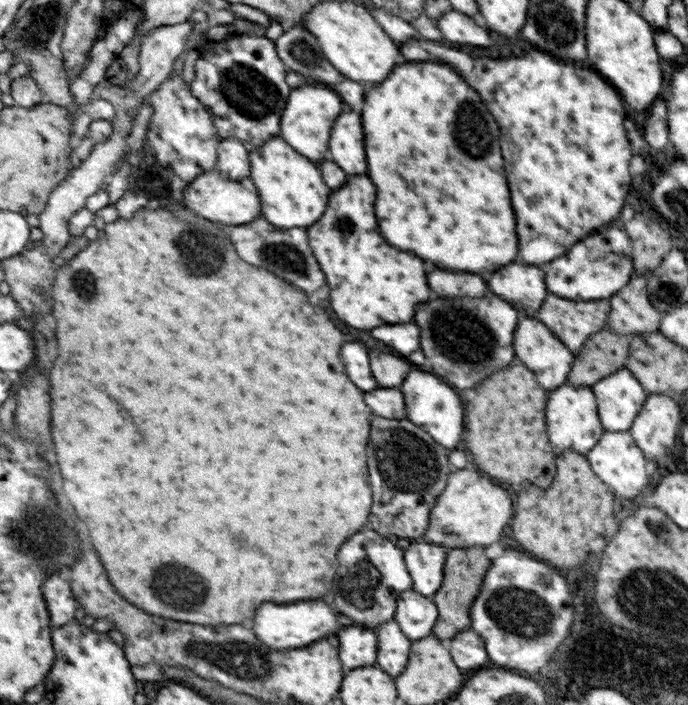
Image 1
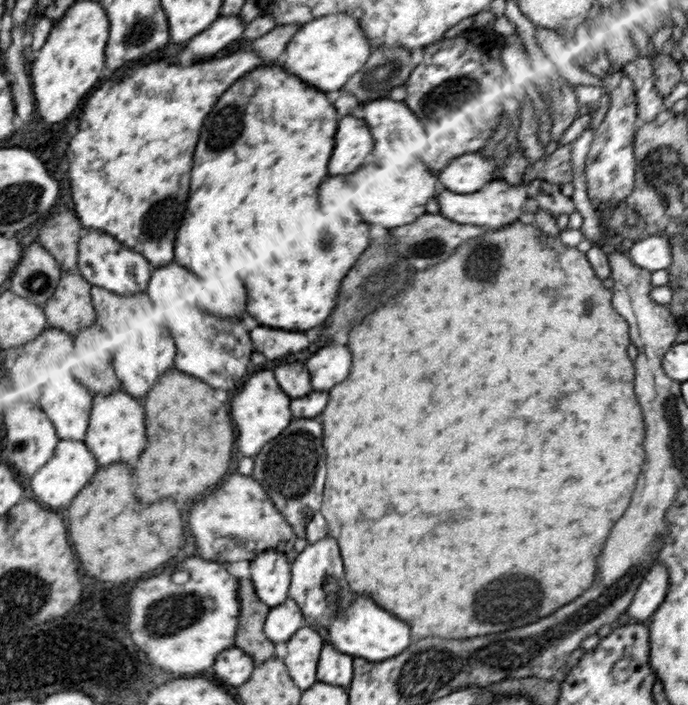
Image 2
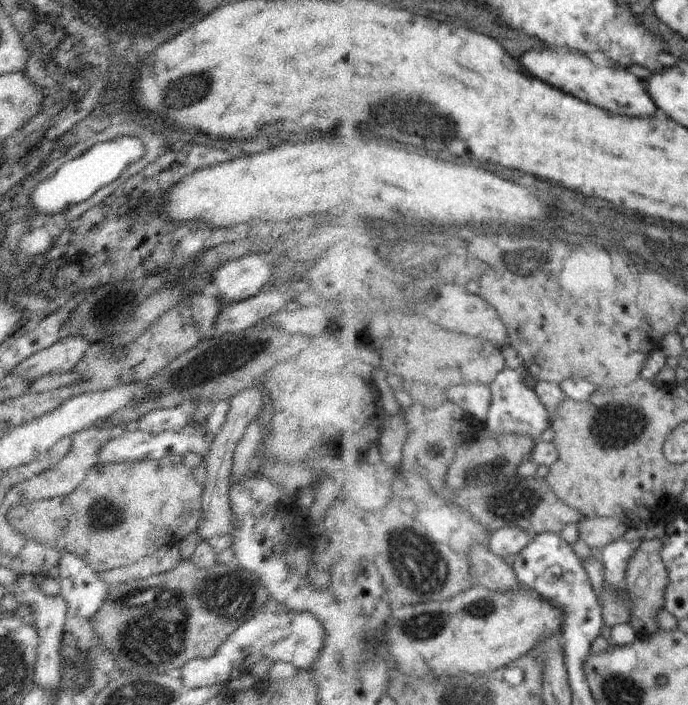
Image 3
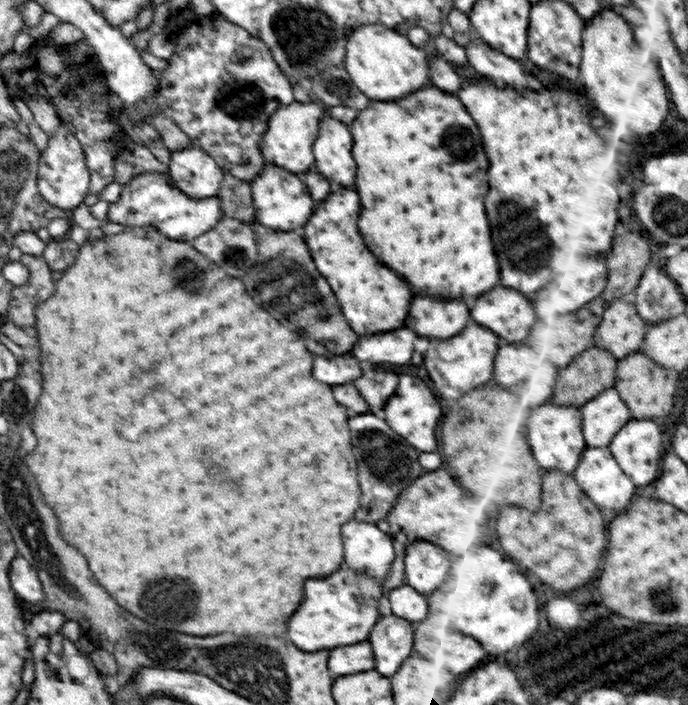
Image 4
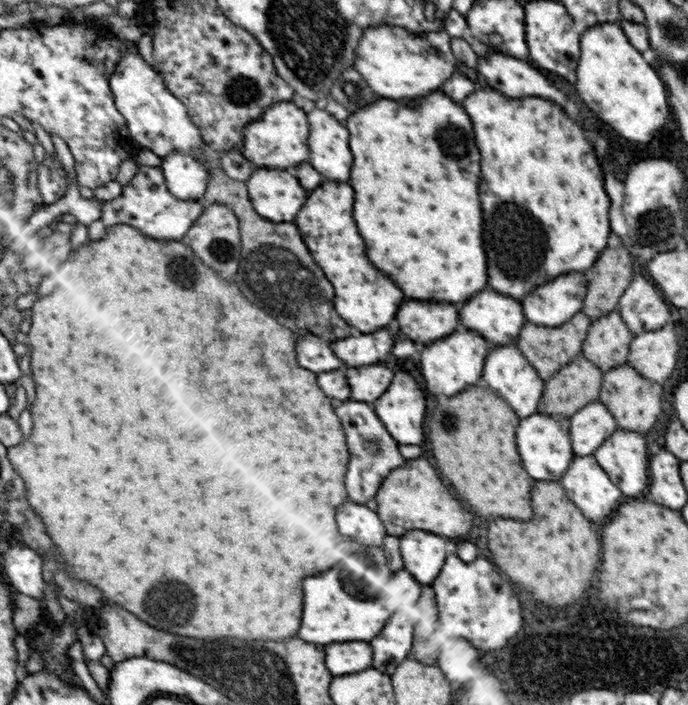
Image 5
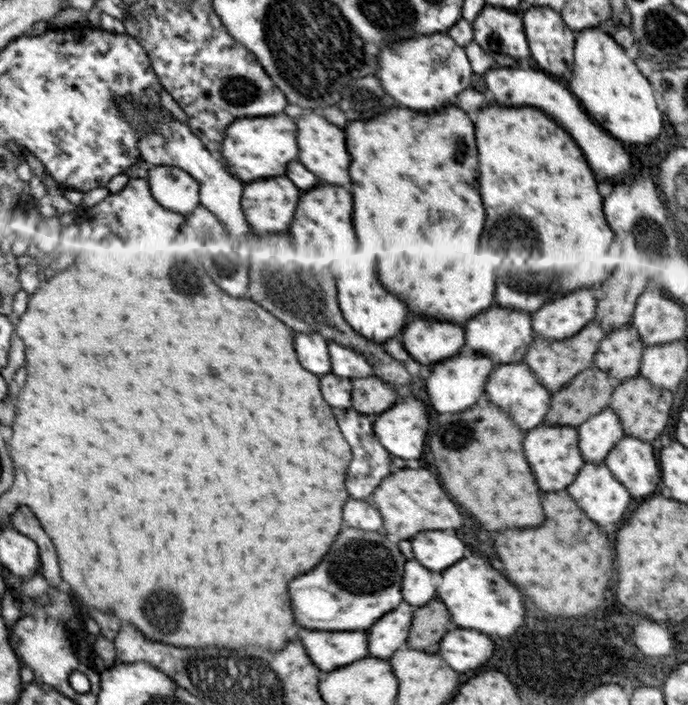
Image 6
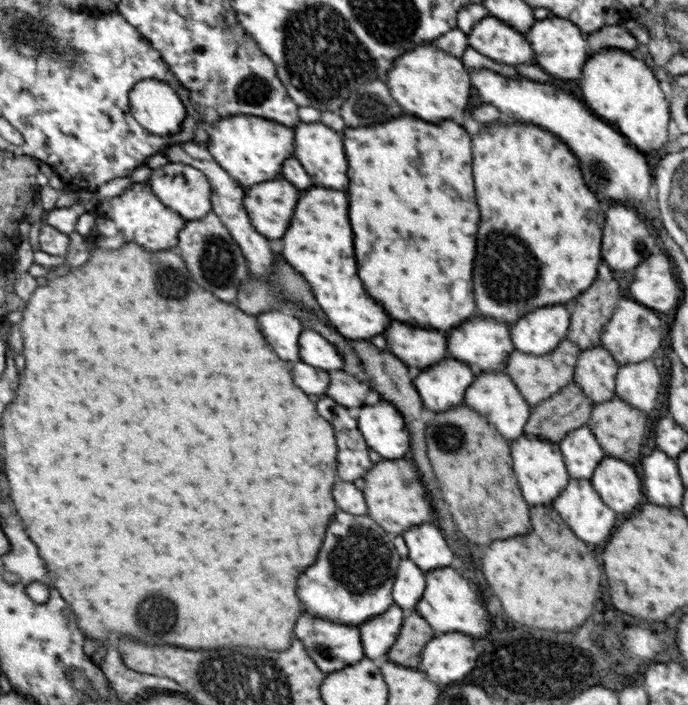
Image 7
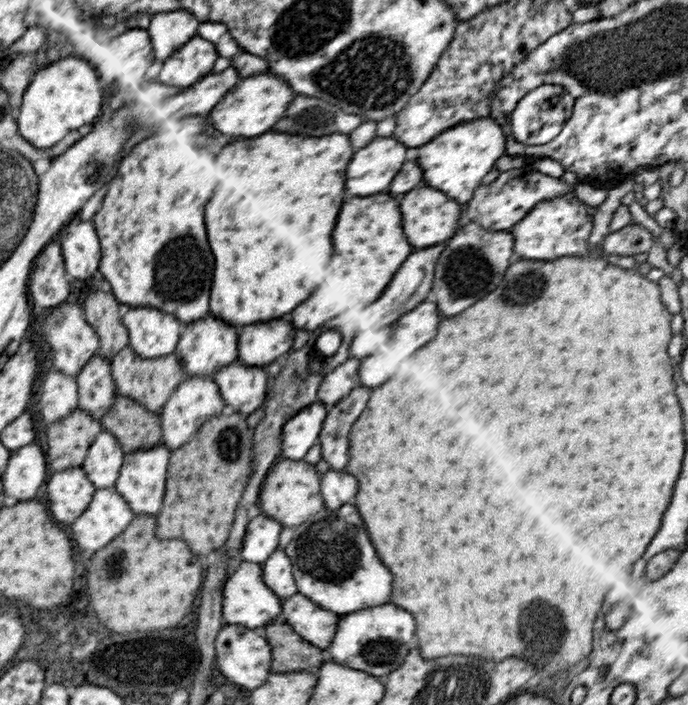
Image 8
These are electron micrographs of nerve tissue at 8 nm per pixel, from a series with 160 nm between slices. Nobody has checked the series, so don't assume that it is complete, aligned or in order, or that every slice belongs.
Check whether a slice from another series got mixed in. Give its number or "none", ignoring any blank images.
3

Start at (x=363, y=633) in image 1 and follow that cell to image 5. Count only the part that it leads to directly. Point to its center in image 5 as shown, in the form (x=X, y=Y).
(x=346, y=659)

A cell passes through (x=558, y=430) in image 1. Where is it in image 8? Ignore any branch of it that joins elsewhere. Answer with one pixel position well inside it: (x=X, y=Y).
(x=142, y=479)

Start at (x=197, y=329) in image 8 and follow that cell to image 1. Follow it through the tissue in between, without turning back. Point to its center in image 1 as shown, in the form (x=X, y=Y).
(x=522, y=285)

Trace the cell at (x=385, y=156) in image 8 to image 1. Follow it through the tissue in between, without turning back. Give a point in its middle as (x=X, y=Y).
(x=346, y=147)

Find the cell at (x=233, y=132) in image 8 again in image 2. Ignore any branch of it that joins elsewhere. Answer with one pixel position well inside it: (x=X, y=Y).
(x=325, y=52)

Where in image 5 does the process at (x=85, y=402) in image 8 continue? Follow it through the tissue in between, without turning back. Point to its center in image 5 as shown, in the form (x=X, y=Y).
(x=606, y=344)

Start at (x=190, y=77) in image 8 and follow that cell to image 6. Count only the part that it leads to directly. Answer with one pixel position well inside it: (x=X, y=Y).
(x=503, y=31)

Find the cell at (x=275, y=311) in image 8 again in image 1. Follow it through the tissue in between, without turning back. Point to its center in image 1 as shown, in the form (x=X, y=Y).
(x=441, y=189)

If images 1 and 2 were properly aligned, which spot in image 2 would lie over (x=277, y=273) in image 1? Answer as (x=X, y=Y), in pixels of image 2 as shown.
(x=400, y=267)

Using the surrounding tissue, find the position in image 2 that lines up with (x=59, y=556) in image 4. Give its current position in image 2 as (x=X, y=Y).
(x=633, y=553)

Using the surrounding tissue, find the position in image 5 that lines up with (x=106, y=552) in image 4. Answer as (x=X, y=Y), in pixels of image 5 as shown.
(x=111, y=552)

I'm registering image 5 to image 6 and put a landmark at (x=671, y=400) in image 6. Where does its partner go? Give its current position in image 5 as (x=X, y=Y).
(x=652, y=404)

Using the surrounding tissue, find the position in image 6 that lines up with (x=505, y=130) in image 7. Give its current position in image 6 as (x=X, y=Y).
(x=505, y=127)

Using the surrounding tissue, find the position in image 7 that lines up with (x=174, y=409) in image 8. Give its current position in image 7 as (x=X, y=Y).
(x=507, y=412)

